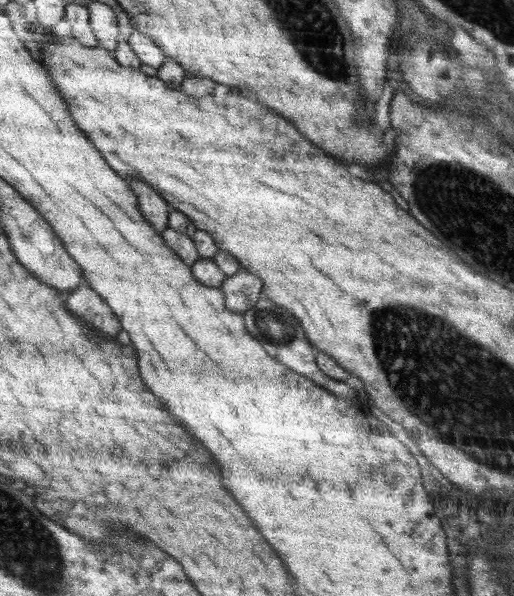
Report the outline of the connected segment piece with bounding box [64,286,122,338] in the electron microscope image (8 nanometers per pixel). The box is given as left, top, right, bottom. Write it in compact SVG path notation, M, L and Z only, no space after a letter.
M88 286L76 287L65 295L65 306L68 312L84 321L102 334L110 334L110 338L116 338L120 328L118 318L114 318L114 311L106 304L98 293Z

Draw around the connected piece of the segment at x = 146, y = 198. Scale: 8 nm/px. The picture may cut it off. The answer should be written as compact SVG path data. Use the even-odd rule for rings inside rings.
M130 180L130 186L134 194L138 196L142 216L146 216L146 220L150 220L150 224L154 224L158 232L164 232L164 229L168 227L168 214L170 214L166 200L142 180Z

